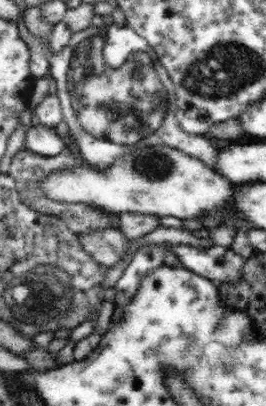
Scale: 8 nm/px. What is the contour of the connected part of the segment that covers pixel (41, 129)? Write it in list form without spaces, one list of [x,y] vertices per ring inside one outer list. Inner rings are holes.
[[[40,124],[26,130],[23,146],[37,155],[56,156],[65,149],[66,144],[55,127]]]

